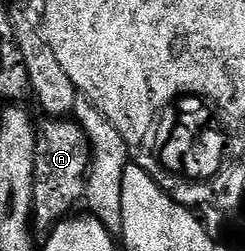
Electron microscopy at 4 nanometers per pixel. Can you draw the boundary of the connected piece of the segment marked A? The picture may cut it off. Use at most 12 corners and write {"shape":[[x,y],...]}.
{"shape":[[76,120],[42,122],[33,223],[49,231],[84,202],[93,164]]}

